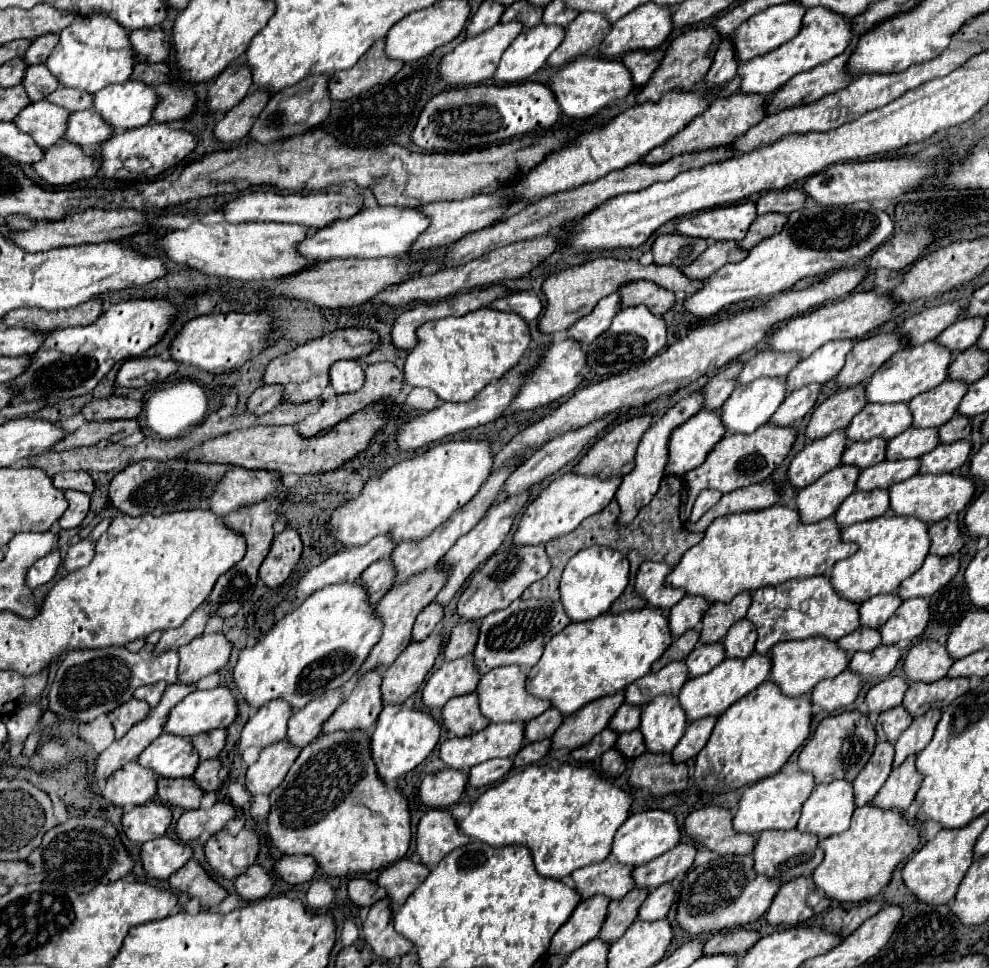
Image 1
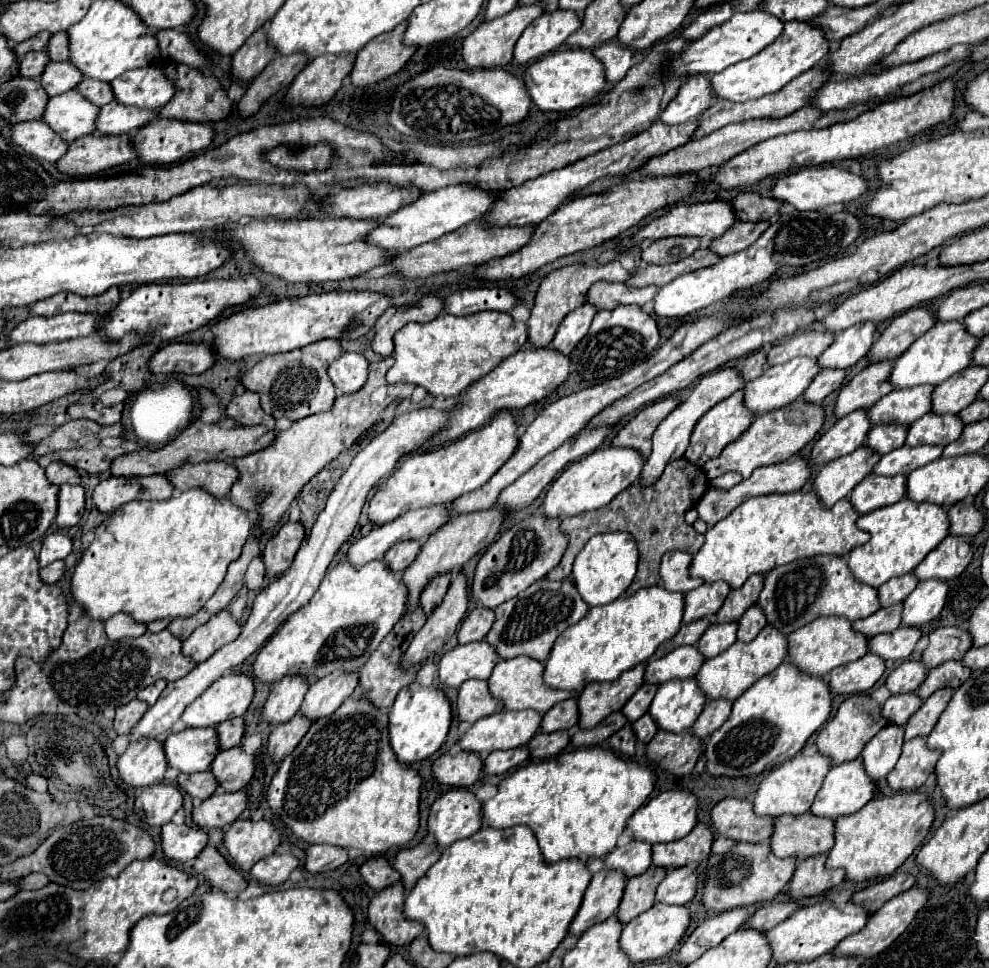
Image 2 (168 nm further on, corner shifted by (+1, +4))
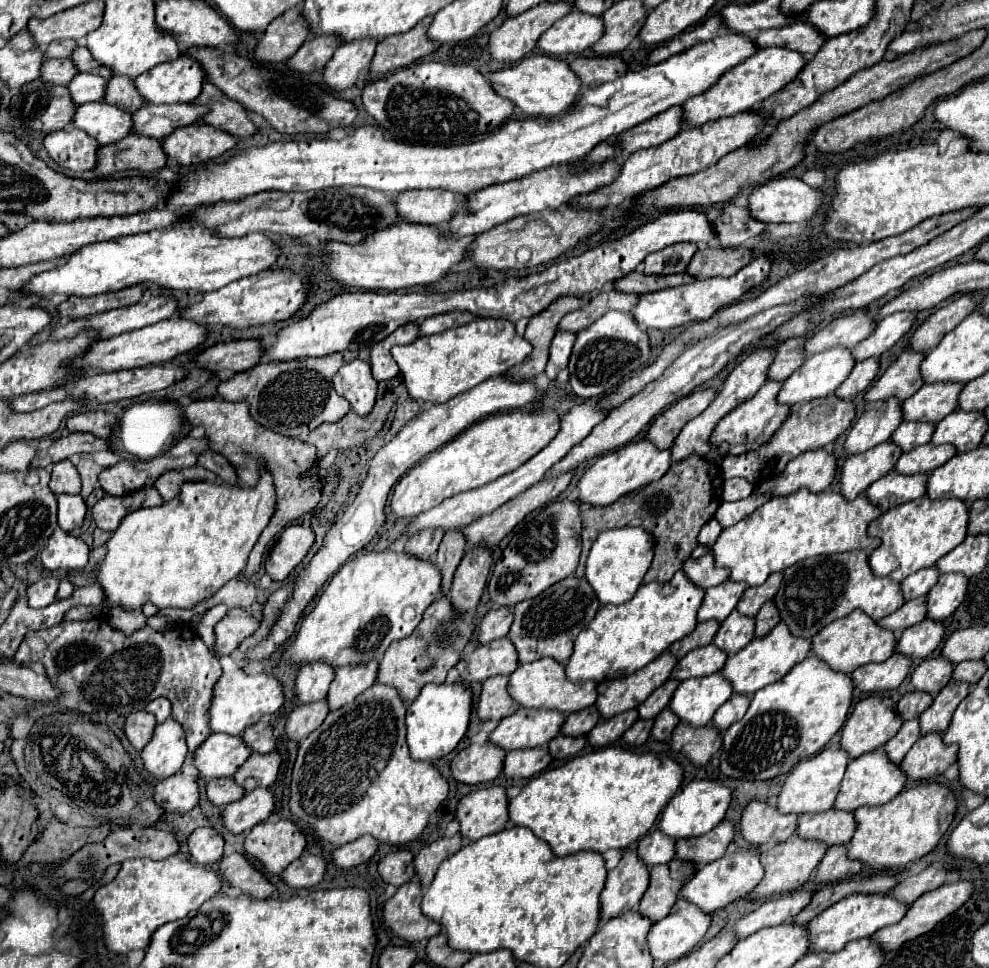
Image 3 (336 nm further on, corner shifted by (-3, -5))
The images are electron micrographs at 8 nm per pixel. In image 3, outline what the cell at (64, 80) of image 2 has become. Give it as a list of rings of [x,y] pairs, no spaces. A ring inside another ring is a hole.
[[[78,73],[74,77],[74,81],[70,81],[68,89],[72,93],[74,103],[76,105],[84,105],[84,103],[92,103],[92,101],[104,99],[106,81],[100,75],[94,75],[94,73]]]

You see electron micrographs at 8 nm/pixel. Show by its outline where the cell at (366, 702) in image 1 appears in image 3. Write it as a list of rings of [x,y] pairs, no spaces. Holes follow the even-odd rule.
[[[438,597],[424,613],[424,619],[414,629],[414,633],[406,639],[394,641],[380,661],[378,681],[384,685],[394,685],[400,693],[400,697],[410,705],[420,689],[426,683],[444,683],[446,673],[450,667],[458,665],[464,647],[474,635],[474,617],[472,615],[460,615],[452,609],[452,603],[448,597]]]

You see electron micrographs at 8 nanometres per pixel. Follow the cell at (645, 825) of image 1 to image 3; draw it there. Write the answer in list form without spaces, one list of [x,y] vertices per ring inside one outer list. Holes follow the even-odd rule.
[[[694,779],[684,789],[680,789],[666,805],[666,809],[660,817],[660,831],[664,831],[668,837],[672,837],[676,841],[704,835],[722,823],[722,819],[730,807],[730,801],[732,801],[732,789],[726,787],[722,781]]]

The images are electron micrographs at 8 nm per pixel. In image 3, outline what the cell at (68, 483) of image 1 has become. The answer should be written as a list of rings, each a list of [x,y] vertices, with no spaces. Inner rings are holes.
[[[68,459],[60,461],[52,467],[50,489],[56,495],[60,495],[60,493],[80,493],[80,475]]]

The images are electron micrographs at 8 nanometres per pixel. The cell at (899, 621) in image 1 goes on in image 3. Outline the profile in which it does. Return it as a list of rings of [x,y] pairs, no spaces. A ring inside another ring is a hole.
[[[946,573],[928,593],[928,617],[944,621],[964,601],[968,589],[968,577],[962,573]]]

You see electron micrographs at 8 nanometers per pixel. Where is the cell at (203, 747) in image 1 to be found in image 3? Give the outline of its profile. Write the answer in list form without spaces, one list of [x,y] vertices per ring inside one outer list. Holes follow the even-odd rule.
[[[256,723],[244,731],[244,741],[252,751],[258,753],[270,753],[276,749],[276,739],[272,735],[272,725],[270,723]]]

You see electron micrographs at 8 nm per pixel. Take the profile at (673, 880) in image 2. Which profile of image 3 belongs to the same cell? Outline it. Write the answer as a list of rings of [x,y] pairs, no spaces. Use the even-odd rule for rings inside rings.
[[[742,849],[742,851],[736,851],[736,853],[726,853],[718,861],[712,861],[708,865],[700,867],[696,871],[696,875],[682,887],[680,899],[692,901],[694,905],[698,905],[706,913],[712,913],[712,911],[722,909],[722,907],[726,907],[734,901],[744,899],[762,881],[762,877],[764,877],[764,867],[760,863],[758,853],[752,853],[750,849]]]

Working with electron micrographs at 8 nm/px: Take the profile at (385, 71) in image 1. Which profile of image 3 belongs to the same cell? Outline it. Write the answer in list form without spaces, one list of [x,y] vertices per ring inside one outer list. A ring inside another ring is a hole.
[[[426,17],[416,27],[412,27],[408,33],[400,33],[400,35],[392,35],[392,37],[382,39],[380,45],[376,47],[370,75],[374,79],[378,79],[390,71],[408,67],[416,59],[426,57],[428,53],[436,51],[440,47],[440,43],[430,41],[426,35],[430,23],[432,23],[432,17]]]

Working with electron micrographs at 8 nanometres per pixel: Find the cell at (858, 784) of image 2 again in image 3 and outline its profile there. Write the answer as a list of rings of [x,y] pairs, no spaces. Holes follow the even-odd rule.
[[[876,749],[872,753],[864,753],[862,757],[856,757],[848,763],[846,775],[842,779],[840,793],[836,797],[834,809],[842,811],[856,811],[862,805],[882,805],[894,799],[906,785],[906,773],[900,765],[892,765],[888,755],[884,755],[884,749]]]

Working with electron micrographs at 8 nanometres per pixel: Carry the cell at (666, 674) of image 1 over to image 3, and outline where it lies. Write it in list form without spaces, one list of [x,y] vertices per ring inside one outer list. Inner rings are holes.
[[[710,643],[706,647],[698,647],[678,661],[676,669],[672,671],[672,679],[684,681],[688,677],[712,675],[724,667],[726,659],[728,659],[726,651],[718,649],[714,643]]]

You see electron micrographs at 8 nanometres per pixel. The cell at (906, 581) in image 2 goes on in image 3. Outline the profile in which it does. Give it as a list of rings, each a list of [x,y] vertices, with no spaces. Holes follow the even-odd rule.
[[[930,567],[930,569],[920,569],[916,573],[912,573],[910,577],[906,577],[902,581],[902,591],[904,591],[904,599],[916,599],[926,595],[936,583],[938,583],[938,569]]]

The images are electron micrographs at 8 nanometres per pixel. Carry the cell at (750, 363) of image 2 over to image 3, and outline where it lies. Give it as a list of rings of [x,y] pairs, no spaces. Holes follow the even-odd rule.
[[[804,335],[804,337],[786,339],[782,345],[778,345],[776,359],[774,359],[772,367],[770,367],[768,379],[774,379],[774,381],[788,379],[806,361],[806,355],[804,355],[806,341],[808,341],[808,337]]]

